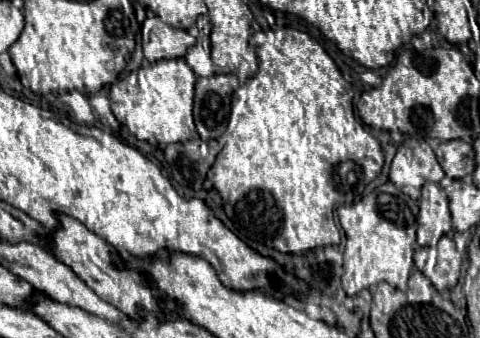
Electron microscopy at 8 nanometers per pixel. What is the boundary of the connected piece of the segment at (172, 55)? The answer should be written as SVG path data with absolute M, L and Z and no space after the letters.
M148 17L142 23L142 47L148 61L178 59L194 45L194 37L184 29L174 29L158 17Z

